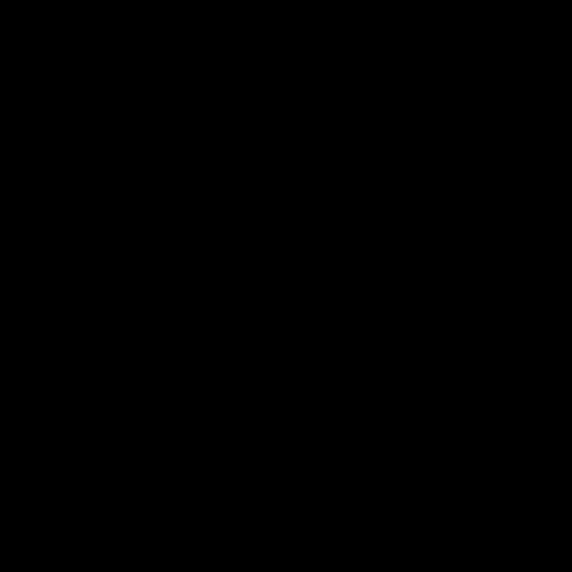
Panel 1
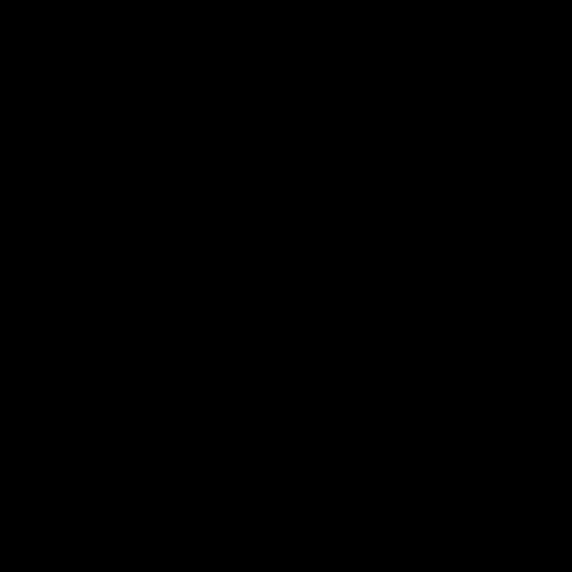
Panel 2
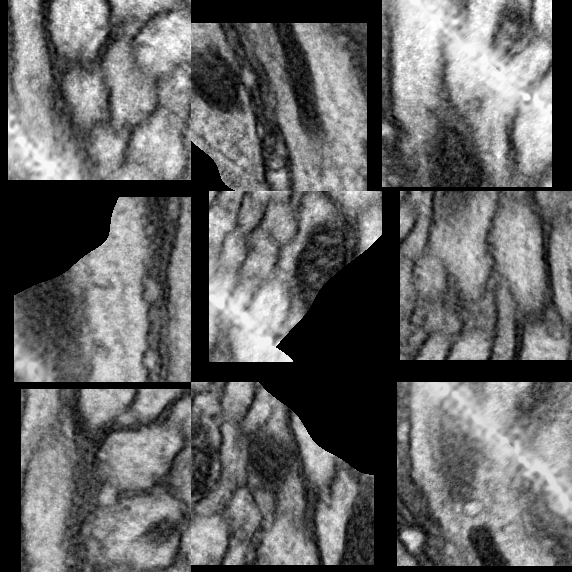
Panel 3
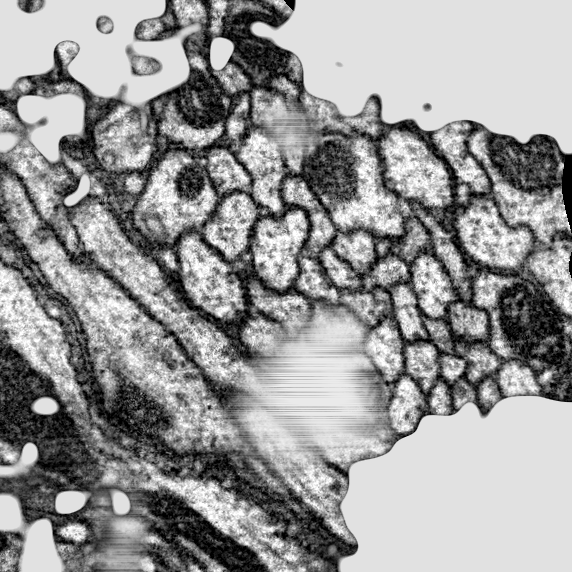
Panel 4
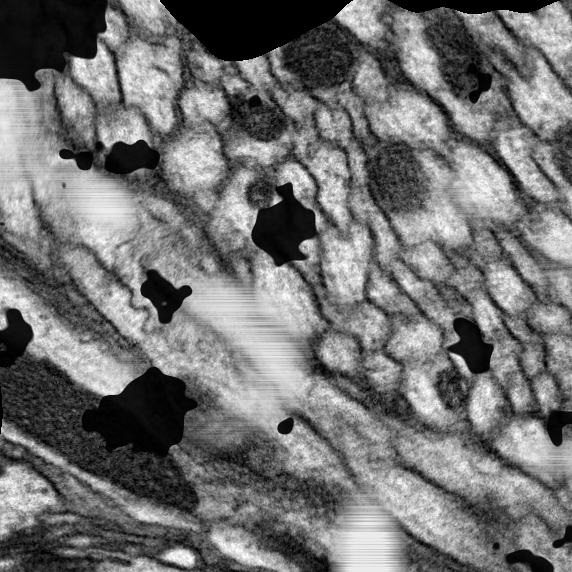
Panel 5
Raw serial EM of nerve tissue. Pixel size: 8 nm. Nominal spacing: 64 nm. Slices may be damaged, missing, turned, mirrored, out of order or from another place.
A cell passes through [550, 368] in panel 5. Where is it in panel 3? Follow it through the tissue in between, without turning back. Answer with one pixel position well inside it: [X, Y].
[262, 260]

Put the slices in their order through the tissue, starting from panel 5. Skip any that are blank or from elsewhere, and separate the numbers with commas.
5, 4, 3

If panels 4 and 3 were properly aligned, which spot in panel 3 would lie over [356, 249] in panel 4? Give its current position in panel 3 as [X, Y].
[428, 289]

